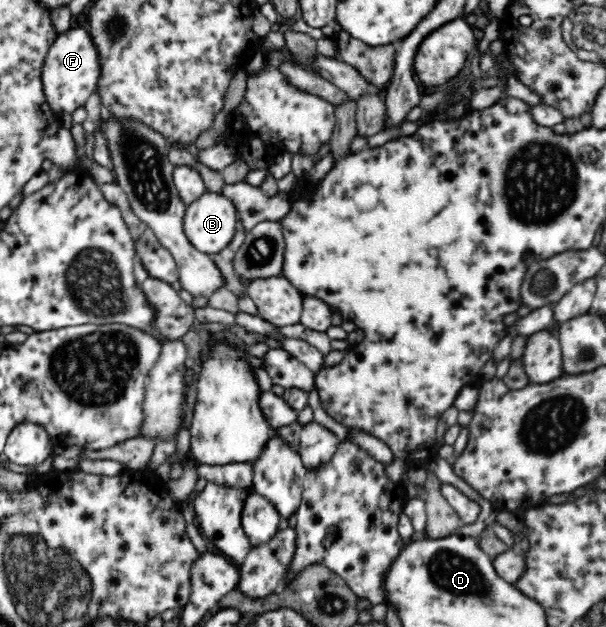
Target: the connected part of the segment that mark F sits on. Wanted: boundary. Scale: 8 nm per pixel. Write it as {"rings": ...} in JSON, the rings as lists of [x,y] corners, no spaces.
{"rings":[[[80,27],[71,28],[65,33],[58,34],[54,44],[49,48],[41,74],[43,92],[47,98],[49,109],[54,115],[72,113],[83,107],[91,94],[95,92],[101,69],[97,48],[91,42],[89,31]]]}

